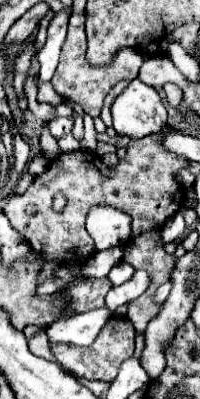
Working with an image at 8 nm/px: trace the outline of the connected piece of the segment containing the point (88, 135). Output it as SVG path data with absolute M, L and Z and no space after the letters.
M87 118L84 122L84 137L80 141L81 149L90 149L89 152L95 152L98 141L96 139L97 132L94 127L94 121L92 118Z

